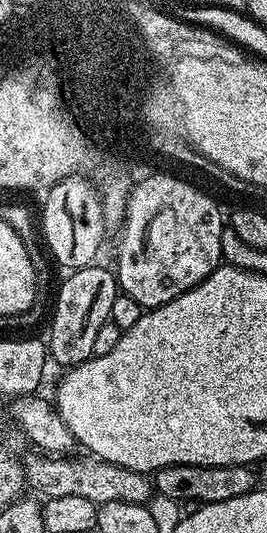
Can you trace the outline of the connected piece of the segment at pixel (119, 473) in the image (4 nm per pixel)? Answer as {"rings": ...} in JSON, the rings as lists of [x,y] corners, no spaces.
{"rings":[[[33,452],[33,457],[23,458],[24,480],[29,490],[35,491],[41,498],[61,497],[62,495],[82,495],[97,505],[114,503],[138,503],[148,505],[154,497],[154,485],[145,474],[118,467],[109,461],[101,461],[91,455],[45,455]]]}

